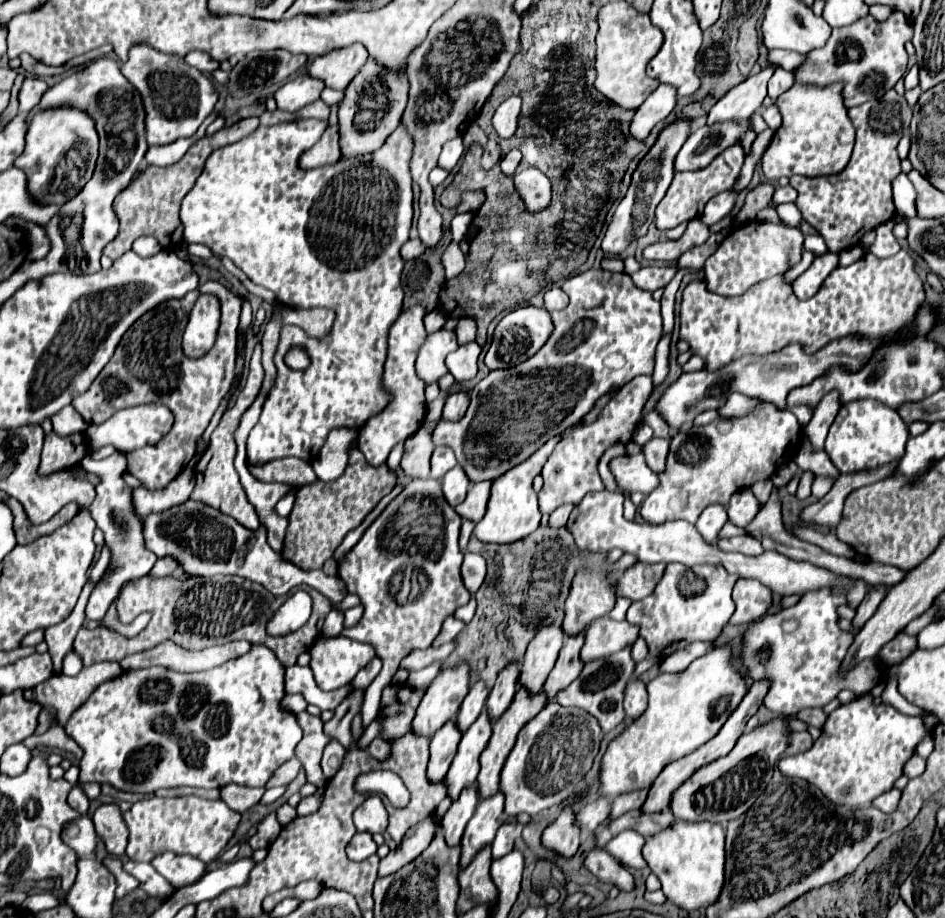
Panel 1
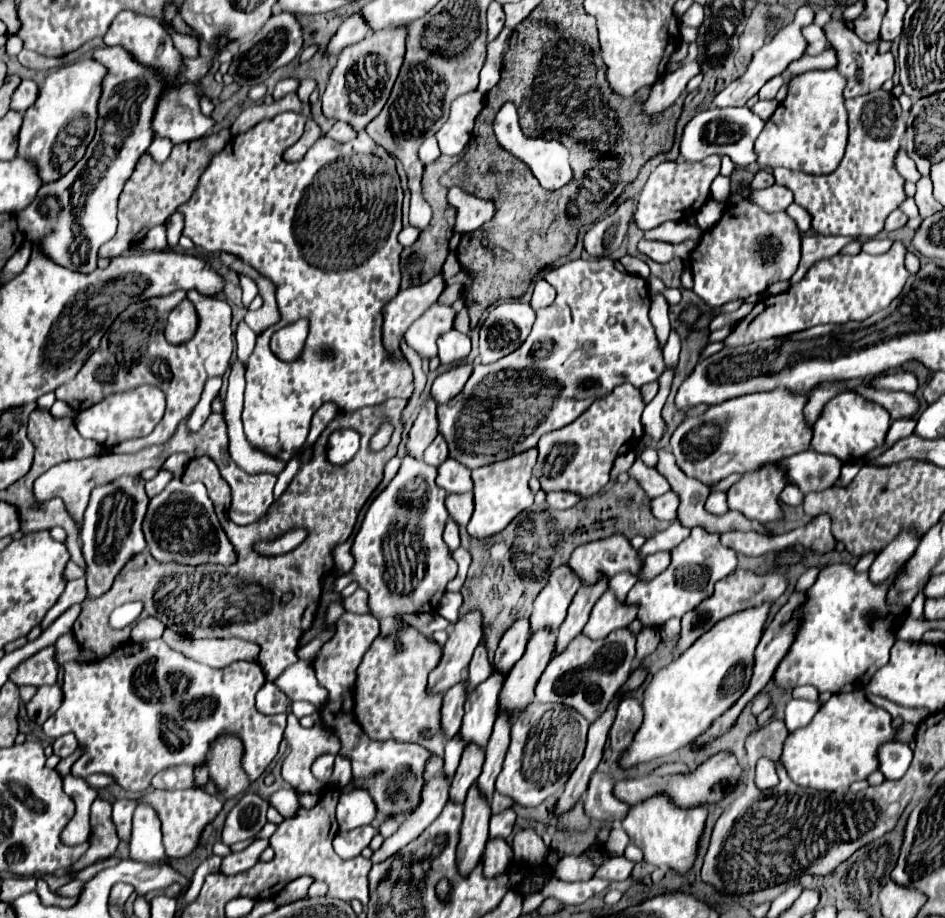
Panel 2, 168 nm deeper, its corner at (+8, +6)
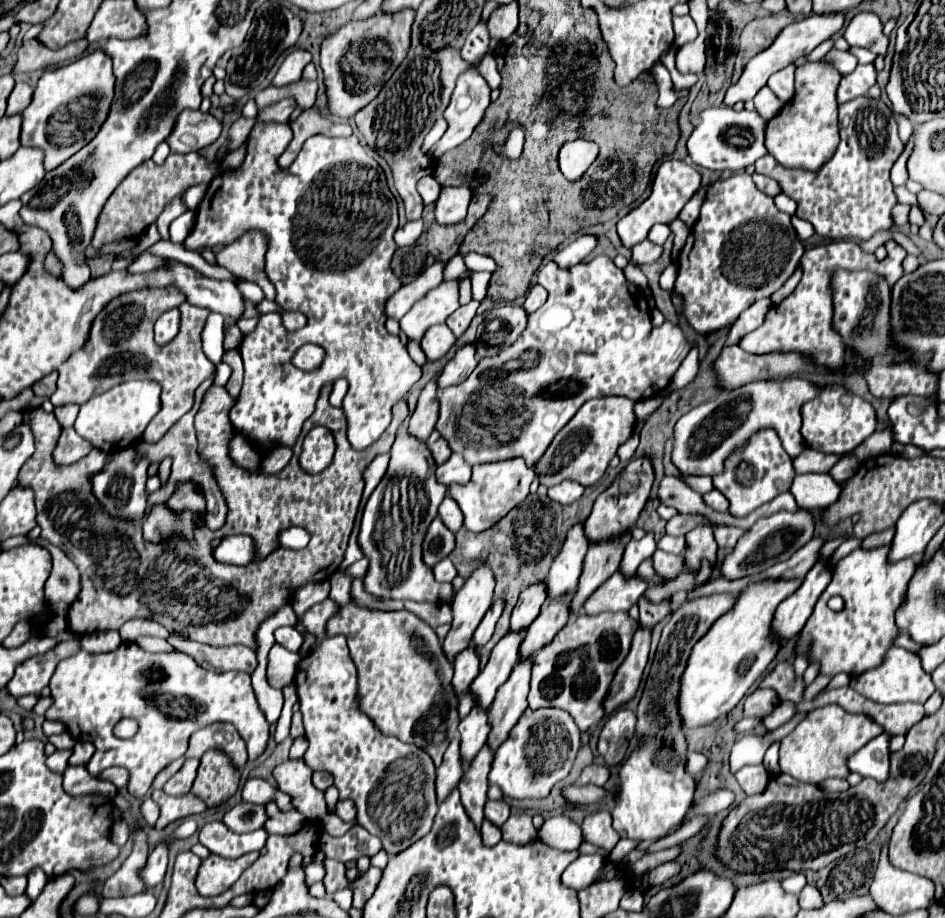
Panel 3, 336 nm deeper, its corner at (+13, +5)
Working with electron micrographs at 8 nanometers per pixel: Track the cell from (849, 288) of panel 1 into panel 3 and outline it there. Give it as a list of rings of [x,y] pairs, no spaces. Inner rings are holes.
[[[893,239],[887,241],[887,257],[883,261],[877,261],[873,253],[863,253],[855,241],[833,241],[825,245],[817,245],[813,249],[807,249],[801,257],[803,265],[803,277],[795,291],[783,299],[779,305],[771,305],[765,321],[761,327],[755,331],[747,333],[741,339],[741,349],[747,353],[771,353],[771,351],[801,351],[801,353],[811,353],[817,357],[821,365],[827,367],[841,367],[843,365],[843,345],[841,345],[841,335],[837,329],[833,329],[833,301],[831,301],[831,277],[837,269],[845,271],[871,271],[887,279],[889,285],[895,285],[901,275],[903,267],[901,261],[905,259],[907,251]]]

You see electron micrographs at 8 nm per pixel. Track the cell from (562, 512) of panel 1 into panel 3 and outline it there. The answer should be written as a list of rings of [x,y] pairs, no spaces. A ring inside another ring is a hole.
[[[563,481],[561,485],[551,487],[547,495],[551,501],[557,501],[559,505],[571,505],[573,501],[577,501],[583,495],[583,487],[575,481]]]

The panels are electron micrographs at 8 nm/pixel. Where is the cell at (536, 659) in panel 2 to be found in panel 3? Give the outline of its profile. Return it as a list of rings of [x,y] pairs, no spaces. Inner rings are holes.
[[[573,593],[563,595],[559,599],[549,601],[533,621],[533,625],[525,631],[525,641],[521,641],[521,657],[535,657],[541,651],[541,645],[549,645],[555,633],[561,631],[569,621],[569,601]]]

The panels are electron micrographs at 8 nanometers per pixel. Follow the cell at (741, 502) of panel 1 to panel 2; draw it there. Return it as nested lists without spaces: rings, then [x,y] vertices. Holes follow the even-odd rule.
[[[768,462],[758,470],[746,472],[728,490],[728,508],[738,510],[748,520],[756,520],[760,524],[782,520],[778,496],[786,488],[786,484],[786,468],[780,468],[776,462]]]

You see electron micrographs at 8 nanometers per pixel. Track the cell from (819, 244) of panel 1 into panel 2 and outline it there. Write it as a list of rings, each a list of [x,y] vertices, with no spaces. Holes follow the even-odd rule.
[[[804,236],[802,238],[802,260],[800,266],[796,270],[796,274],[790,278],[790,286],[794,286],[796,282],[802,280],[802,276],[806,274],[806,270],[822,258],[830,258],[834,254],[838,254],[848,242],[852,240],[860,240],[860,238],[844,238],[844,236],[832,236],[832,238],[824,238],[824,236]]]

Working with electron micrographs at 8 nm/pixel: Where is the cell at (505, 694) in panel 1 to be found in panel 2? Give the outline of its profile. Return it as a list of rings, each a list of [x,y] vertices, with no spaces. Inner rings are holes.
[[[522,616],[506,630],[506,636],[502,636],[494,658],[494,668],[506,674],[512,668],[512,664],[522,658],[528,638],[530,638],[530,618]]]

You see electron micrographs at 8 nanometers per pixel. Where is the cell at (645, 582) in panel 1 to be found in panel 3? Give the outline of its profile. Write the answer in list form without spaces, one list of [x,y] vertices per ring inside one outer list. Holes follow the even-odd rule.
[[[657,549],[651,559],[653,559],[653,569],[663,577],[675,577],[683,569],[683,557],[681,555],[671,555],[671,553]]]

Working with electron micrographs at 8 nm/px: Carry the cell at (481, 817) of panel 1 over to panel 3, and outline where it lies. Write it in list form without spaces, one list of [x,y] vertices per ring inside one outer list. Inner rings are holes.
[[[531,659],[519,661],[505,685],[499,687],[495,701],[489,707],[489,737],[487,745],[497,751],[499,745],[509,737],[515,721],[527,709],[527,691],[531,679]]]

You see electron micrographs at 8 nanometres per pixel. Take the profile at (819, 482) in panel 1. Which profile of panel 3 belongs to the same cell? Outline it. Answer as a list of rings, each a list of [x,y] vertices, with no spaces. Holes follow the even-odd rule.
[[[843,457],[839,463],[835,463],[835,465],[831,467],[829,475],[831,475],[837,483],[841,483],[841,481],[849,479],[849,477],[855,473],[857,465],[859,465],[859,461],[857,461],[855,457]]]

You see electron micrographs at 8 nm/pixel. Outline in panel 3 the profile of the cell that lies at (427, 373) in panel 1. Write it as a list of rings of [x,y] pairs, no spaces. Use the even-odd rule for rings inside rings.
[[[457,281],[441,283],[437,289],[429,291],[421,301],[417,301],[411,311],[401,319],[401,331],[421,343],[425,331],[435,323],[445,323],[445,319],[459,307]]]

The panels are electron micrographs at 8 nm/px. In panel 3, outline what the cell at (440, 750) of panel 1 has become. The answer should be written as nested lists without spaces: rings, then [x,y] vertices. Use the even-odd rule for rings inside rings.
[[[469,645],[465,651],[461,651],[457,655],[455,661],[455,677],[453,677],[453,689],[457,693],[457,697],[469,689],[471,681],[477,677],[479,673],[479,657],[473,649],[473,645]]]

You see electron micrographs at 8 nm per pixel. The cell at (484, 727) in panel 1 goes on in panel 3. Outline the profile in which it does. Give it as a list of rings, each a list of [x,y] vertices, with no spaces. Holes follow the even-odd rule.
[[[507,633],[493,647],[485,669],[471,683],[469,693],[473,693],[477,697],[475,705],[481,705],[481,709],[487,709],[493,703],[497,689],[509,679],[509,673],[513,671],[513,665],[519,659],[521,639],[523,639],[521,633]]]

